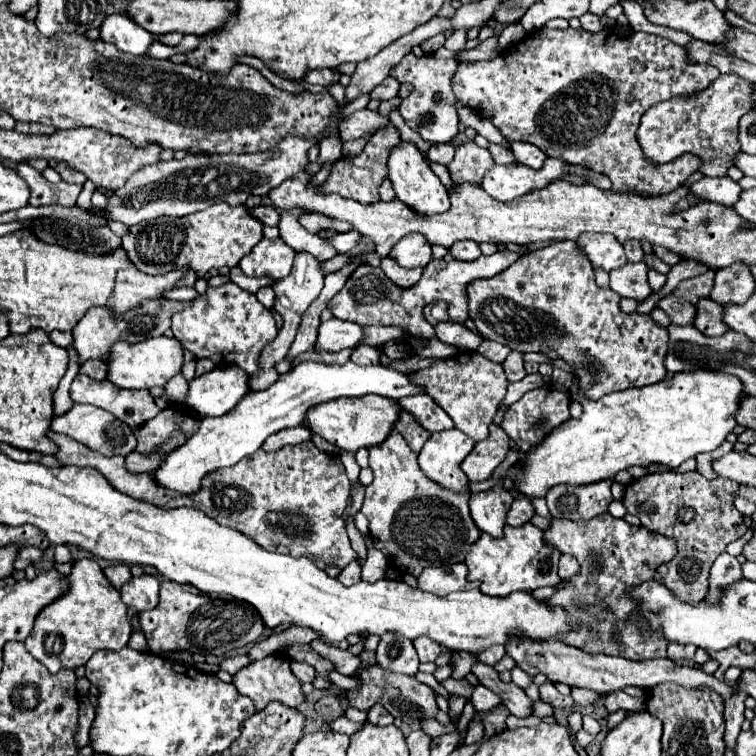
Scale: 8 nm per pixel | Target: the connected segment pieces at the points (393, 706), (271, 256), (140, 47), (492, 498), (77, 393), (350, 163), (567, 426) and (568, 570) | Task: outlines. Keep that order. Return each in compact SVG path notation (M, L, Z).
M367 667L359 673L363 685L359 691L349 691L349 701L357 709L371 709L373 703L381 703L387 707L387 711L393 717L401 717L403 723L413 723L413 721L423 721L423 719L435 719L439 707L437 707L437 693L423 683L415 683L415 677L409 675L399 675L385 671L381 667Z
M281 239L259 241L249 255L239 261L239 267L249 277L271 277L283 279L293 267L295 251Z
M107 15L101 25L101 41L113 43L117 49L131 55L145 55L153 37L125 15Z
M495 485L489 491L481 493L471 493L469 507L471 507L471 517L475 525L489 533L491 537L501 537L503 535L503 525L505 525L505 515L513 503L513 493L503 489L501 485Z
M79 373L71 383L71 399L75 403L89 403L101 409L107 409L117 419L137 427L149 419L153 419L159 409L147 389L131 391L117 387L111 381L95 381L83 373Z
M387 127L379 133L375 133L365 149L361 151L361 155L357 157L341 157L333 163L333 171L329 175L329 179L321 185L323 193L339 193L343 197L349 197L349 199L357 199L361 203L375 203L379 201L379 185L381 181L387 177L387 157L389 157L389 151L399 143L399 131L397 127Z
M695 369L691 373L675 373L671 375L669 379L663 379L655 385L649 385L649 387L633 387L633 389L625 389L625 391L619 391L619 393L611 393L607 397L601 397L599 401L587 401L579 391L577 391L577 383L571 387L573 391L573 399L579 401L583 405L583 415L579 419L569 419L565 421L563 425L559 425L557 429L553 429L545 439L543 443L539 443L539 447L531 449L527 455L521 457L521 467L523 471L519 473L519 477L515 477L515 483L517 483L517 491L521 491L523 495L527 497L545 497L547 489L551 489L553 485L559 485L559 483L565 483L565 485L585 485L585 483L595 483L595 481L601 481L601 479L613 479L615 473L631 467L631 465L641 465L641 467L647 467L651 463L661 463L661 465L669 465L669 467L677 467L681 465L683 461L687 459L693 459L697 457L699 453L705 453L705 451L713 451L717 449L729 433L733 433L737 421L735 421L735 413L739 409L739 401L745 397L743 393L743 383L739 381L739 377L731 375L731 373L715 373L715 371L709 371L709 369Z
M563 555L559 561L559 577L561 579L571 579L579 573L579 563L575 557L571 555Z

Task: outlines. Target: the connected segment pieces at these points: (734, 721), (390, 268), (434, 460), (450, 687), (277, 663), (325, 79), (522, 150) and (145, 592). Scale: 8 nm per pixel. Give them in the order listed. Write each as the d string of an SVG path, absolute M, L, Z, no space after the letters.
M739 691L735 697L727 699L725 701L725 723L727 723L727 729L725 729L725 747L735 751L735 735L741 733L741 725L745 721L743 717L743 701L745 701L747 693Z
M383 257L381 259L381 269L383 269L383 273L395 283L395 285L399 285L399 287L413 287L417 281L419 281L419 277L421 277L421 273L423 273L423 269L403 269L393 257Z
M459 429L433 433L419 453L421 471L453 493L471 493L469 479L461 471L461 461L471 453L475 441Z
M449 677L449 679L441 681L441 685L443 685L451 695L461 695L461 697L465 697L465 699L469 699L471 693L473 693L473 687L471 687L465 679L453 679L453 677Z
M269 655L249 663L233 675L233 685L255 703L257 711L265 709L269 701L281 701L289 707L303 701L301 681L293 675L289 659L283 655Z
M311 69L311 71L307 71L305 81L311 83L311 85L337 83L339 81L339 71L337 69Z
M511 143L511 153L515 155L517 163L533 169L539 169L545 161L545 153L531 143Z
M151 575L133 577L129 583L121 587L121 601L137 611L153 609L157 605L157 597L159 597L159 581Z

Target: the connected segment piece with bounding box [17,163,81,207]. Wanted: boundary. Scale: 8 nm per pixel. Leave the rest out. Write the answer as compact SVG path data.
M17 163L17 173L29 185L29 189L31 189L29 203L35 207L39 207L39 205L73 207L79 193L81 193L81 185L73 185L73 183L65 183L65 181L61 181L59 185L49 183L29 163Z

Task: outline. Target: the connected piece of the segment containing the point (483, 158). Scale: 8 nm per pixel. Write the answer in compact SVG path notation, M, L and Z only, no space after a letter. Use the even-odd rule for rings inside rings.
M465 141L457 147L455 159L447 165L453 183L479 183L487 169L491 169L493 157L487 149L475 145L473 141Z

